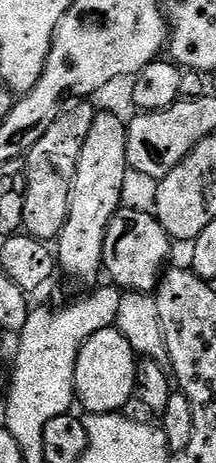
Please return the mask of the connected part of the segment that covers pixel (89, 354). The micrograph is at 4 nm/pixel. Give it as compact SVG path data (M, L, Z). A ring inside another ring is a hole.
M116 327L97 331L84 342L77 355L74 396L88 414L118 413L135 395L137 354Z

